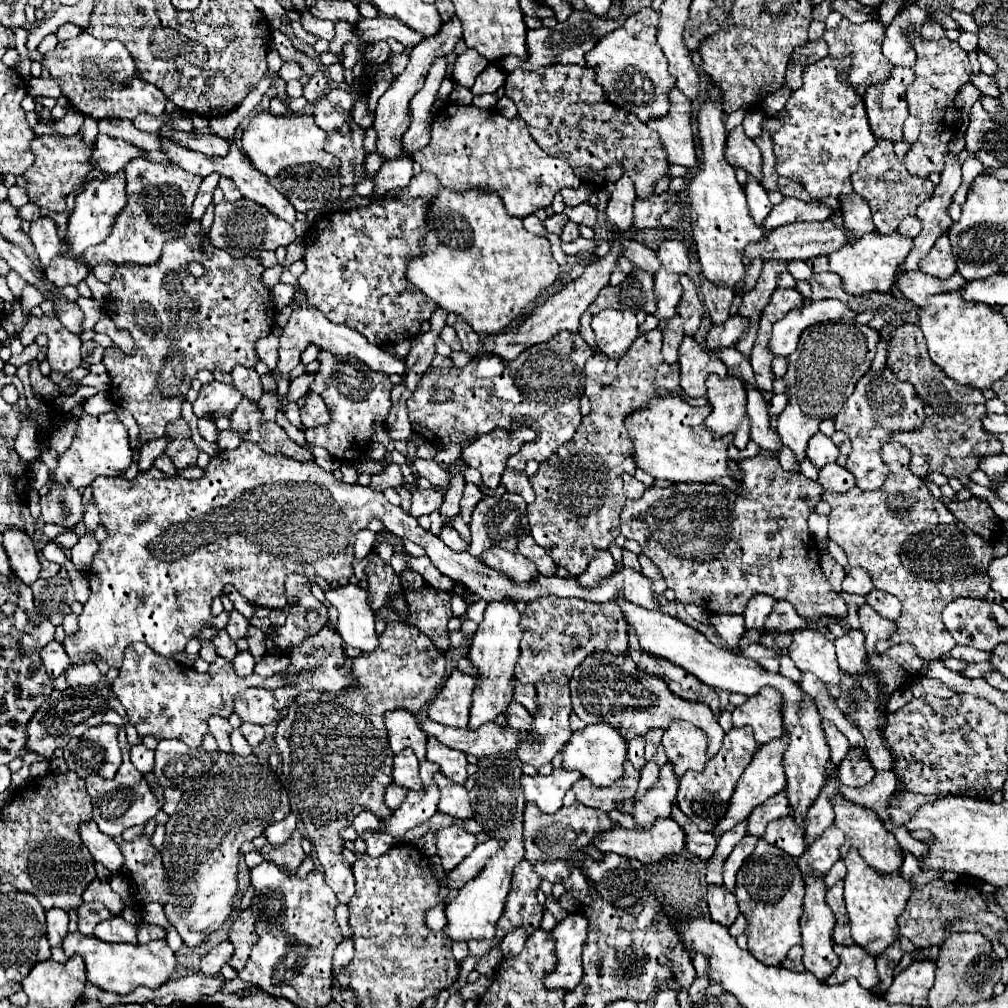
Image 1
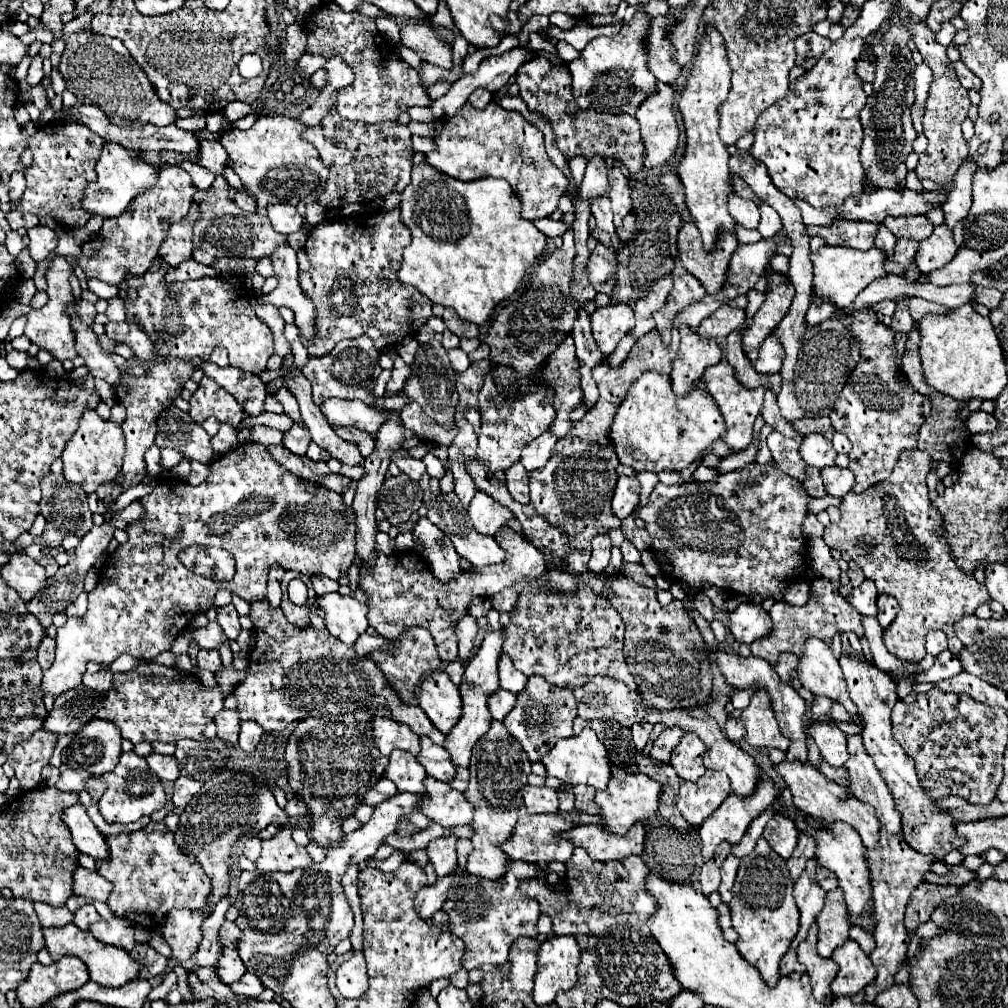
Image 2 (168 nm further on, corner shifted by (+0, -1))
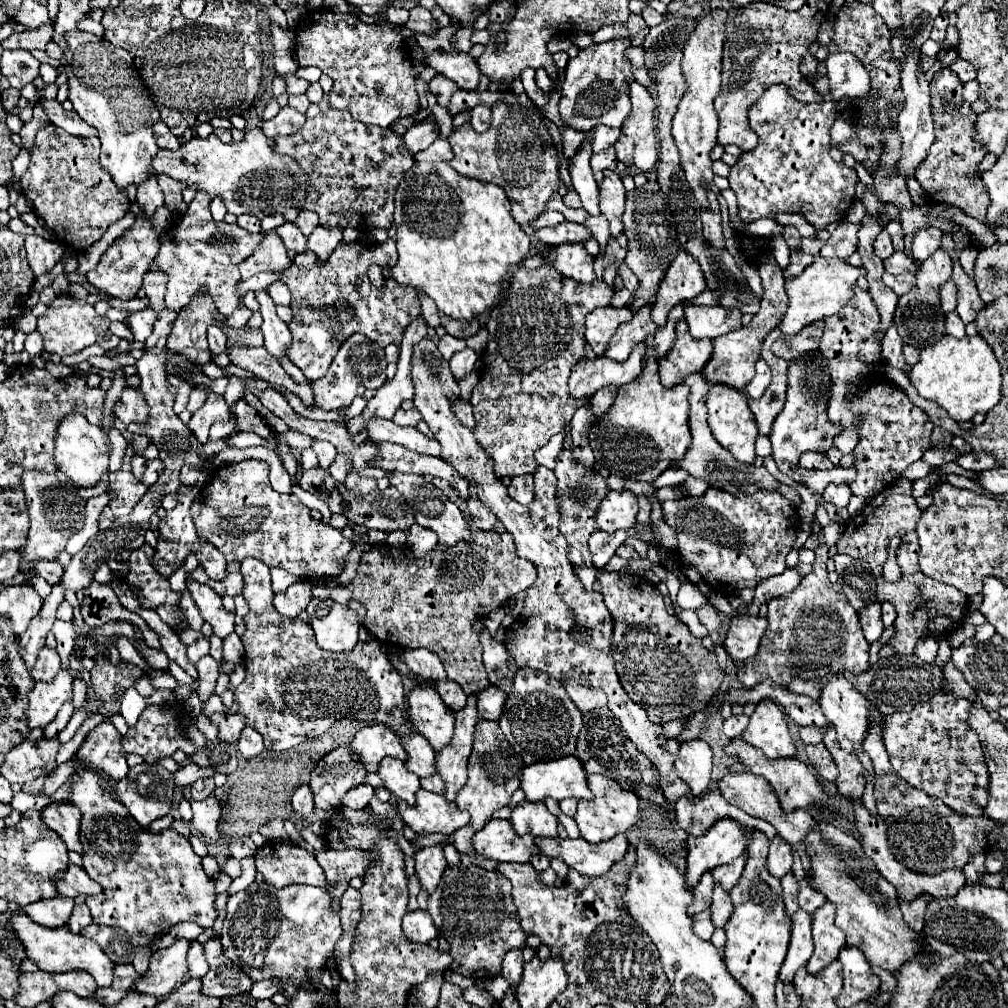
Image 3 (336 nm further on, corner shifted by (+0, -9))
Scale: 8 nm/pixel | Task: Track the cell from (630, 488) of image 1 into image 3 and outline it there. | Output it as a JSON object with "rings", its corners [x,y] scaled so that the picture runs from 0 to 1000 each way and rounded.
{"rings":[[[605,487],[597,501],[593,503],[593,525],[601,529],[609,529],[613,525],[625,525],[625,521],[631,519],[633,499],[631,491],[625,487]]]}

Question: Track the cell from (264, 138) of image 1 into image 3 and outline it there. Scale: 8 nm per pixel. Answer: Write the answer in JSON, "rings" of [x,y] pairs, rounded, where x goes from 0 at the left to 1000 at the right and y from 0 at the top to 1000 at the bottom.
{"rings":[[[250,128],[242,134],[240,140],[224,144],[220,142],[214,134],[208,134],[204,138],[192,136],[190,140],[179,144],[177,150],[167,150],[167,148],[159,148],[157,154],[153,156],[153,168],[155,172],[163,172],[171,178],[183,180],[187,186],[194,184],[196,188],[204,189],[208,193],[208,197],[212,197],[214,193],[220,195],[220,201],[224,203],[226,211],[232,213],[252,213],[256,217],[262,217],[264,213],[270,211],[280,211],[284,205],[294,205],[298,199],[302,199],[304,195],[304,174],[300,172],[298,164],[284,154],[276,154],[270,150],[270,138],[266,138],[258,128]]]}

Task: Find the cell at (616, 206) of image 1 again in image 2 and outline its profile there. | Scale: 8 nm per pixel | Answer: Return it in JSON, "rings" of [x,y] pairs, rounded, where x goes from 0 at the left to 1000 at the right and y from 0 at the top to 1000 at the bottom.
{"rings":[[[609,166],[605,170],[605,199],[607,199],[607,209],[609,209],[609,223],[615,227],[619,215],[627,209],[627,195],[625,195],[625,186],[623,178],[619,172]]]}

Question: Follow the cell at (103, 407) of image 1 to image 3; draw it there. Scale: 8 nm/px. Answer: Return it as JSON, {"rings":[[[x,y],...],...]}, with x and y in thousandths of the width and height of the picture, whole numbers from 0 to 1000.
{"rings":[[[109,426],[109,467],[121,465],[121,453],[125,449],[125,436],[117,426]]]}

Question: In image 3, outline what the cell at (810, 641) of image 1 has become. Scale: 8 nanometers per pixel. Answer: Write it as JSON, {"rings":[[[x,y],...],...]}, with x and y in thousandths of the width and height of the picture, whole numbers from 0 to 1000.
{"rings":[[[835,668],[827,670],[815,684],[813,701],[831,725],[831,737],[841,747],[857,747],[857,733],[863,721],[863,705],[867,699],[855,691]]]}

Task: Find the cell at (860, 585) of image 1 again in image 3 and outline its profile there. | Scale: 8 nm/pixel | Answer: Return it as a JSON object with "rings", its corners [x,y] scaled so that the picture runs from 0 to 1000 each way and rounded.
{"rings":[[[873,598],[855,602],[851,606],[851,610],[853,610],[853,620],[855,620],[859,636],[863,636],[863,638],[871,636],[875,632],[875,626],[877,626],[877,620],[873,614]]]}

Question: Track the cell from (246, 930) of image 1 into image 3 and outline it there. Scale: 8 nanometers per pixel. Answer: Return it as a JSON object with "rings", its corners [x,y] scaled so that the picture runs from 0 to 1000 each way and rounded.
{"rings":[[[206,932],[202,938],[206,965],[200,969],[200,985],[208,989],[228,989],[240,987],[250,981],[250,971],[234,959],[226,949],[220,945],[218,932]]]}

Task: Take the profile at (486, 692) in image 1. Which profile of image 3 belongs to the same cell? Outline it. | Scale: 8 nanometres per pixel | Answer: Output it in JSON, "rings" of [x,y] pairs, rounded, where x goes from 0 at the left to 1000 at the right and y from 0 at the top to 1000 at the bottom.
{"rings":[[[466,689],[464,699],[452,707],[448,735],[433,747],[433,767],[440,775],[440,793],[446,797],[462,777],[462,757],[468,745],[474,713],[472,689]]]}

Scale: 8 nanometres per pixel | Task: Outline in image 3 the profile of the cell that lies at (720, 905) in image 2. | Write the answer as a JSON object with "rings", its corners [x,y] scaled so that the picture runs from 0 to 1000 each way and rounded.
{"rings":[[[704,902],[688,908],[688,926],[692,926],[692,930],[696,930],[698,934],[706,930],[708,918],[706,918],[706,914],[704,914]]]}

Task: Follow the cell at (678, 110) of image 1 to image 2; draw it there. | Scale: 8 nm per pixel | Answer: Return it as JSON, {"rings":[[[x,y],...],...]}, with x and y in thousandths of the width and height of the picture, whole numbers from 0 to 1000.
{"rings":[[[653,80],[651,86],[651,94],[643,96],[631,110],[635,132],[641,142],[639,164],[643,168],[663,162],[673,148],[675,136],[675,128],[669,116],[671,88],[657,80]]]}

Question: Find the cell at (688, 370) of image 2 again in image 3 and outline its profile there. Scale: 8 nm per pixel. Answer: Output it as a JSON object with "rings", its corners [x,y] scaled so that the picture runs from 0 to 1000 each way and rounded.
{"rings":[[[679,316],[671,320],[671,338],[661,354],[653,356],[653,372],[659,384],[669,384],[679,378],[685,370],[696,370],[698,362],[706,354],[706,338],[704,336],[688,336],[683,330],[683,322]]]}

